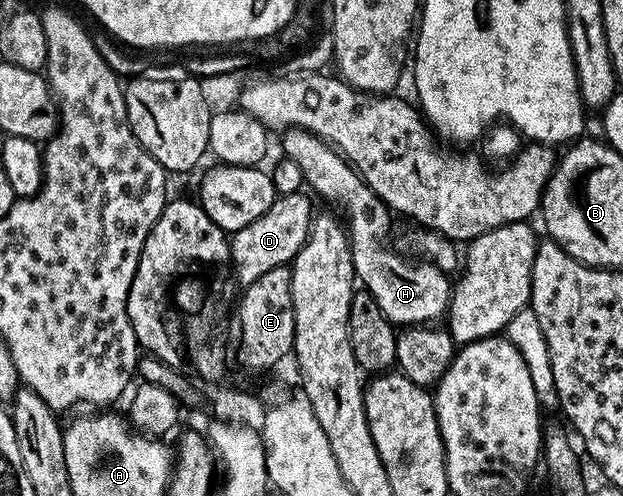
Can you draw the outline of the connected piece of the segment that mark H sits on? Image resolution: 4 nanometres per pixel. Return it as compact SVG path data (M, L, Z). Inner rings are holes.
M305 129L283 130L282 137L284 137L283 156L298 163L298 168L302 170L304 176L305 186L317 198L319 198L318 196L325 197L330 204L337 205L337 207L332 207L339 210L346 222L348 242L352 245L352 262L356 268L359 284L367 289L370 295L374 295L374 303L378 303L378 307L382 307L382 315L386 315L386 319L390 319L392 324L397 327L424 327L429 323L439 322L436 320L439 317L441 320L447 314L448 301L452 297L453 282L450 280L449 274L443 273L430 261L423 259L407 261L398 250L388 246L388 236L392 233L393 214L384 201L374 195L372 188L360 178L360 174L356 172L353 165L348 164L337 149L327 145L321 137L307 133Z

